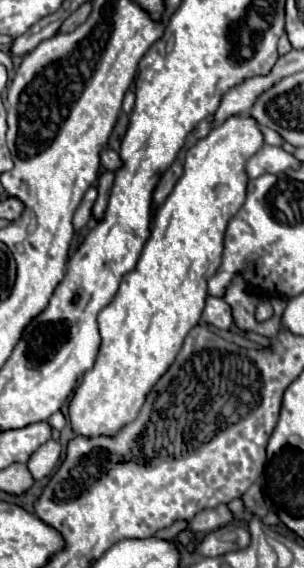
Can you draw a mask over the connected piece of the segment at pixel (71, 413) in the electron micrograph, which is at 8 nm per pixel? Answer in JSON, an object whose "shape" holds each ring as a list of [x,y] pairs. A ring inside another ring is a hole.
{"shape":[[[232,116],[188,150],[184,160],[184,174],[176,182],[166,202],[154,212],[154,228],[134,272],[128,272],[122,278],[114,300],[98,316],[102,336],[98,358],[94,366],[84,372],[68,402],[68,420],[76,436],[112,436],[118,434],[128,422],[134,422],[140,406],[144,406],[148,390],[152,390],[152,386],[160,380],[160,374],[164,374],[164,370],[168,370],[168,366],[172,364],[172,358],[176,358],[188,330],[192,330],[200,322],[208,296],[208,278],[212,278],[222,264],[228,220],[240,210],[246,198],[248,176],[244,164],[262,148],[262,144],[264,138],[260,126],[252,118]]]}

